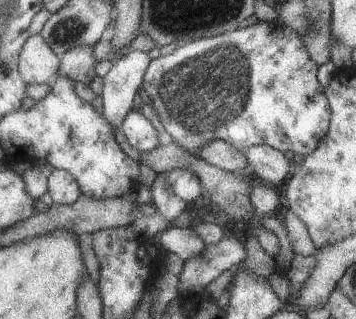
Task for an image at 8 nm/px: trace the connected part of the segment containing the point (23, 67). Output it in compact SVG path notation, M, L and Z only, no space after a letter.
M35 34L23 43L17 69L26 84L46 84L49 77L58 75L59 60L40 34Z

